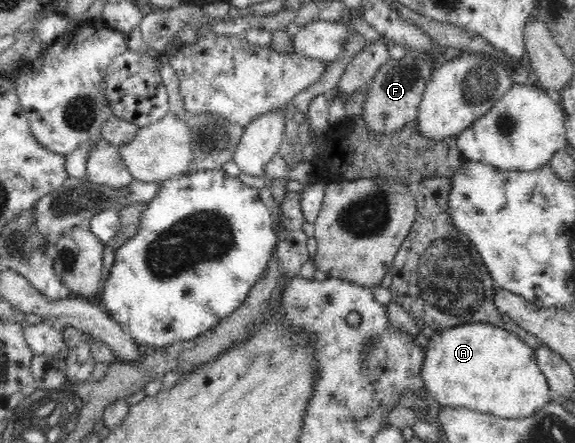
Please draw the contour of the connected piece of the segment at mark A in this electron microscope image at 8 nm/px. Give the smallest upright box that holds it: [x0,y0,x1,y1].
[421,320,551,419]

